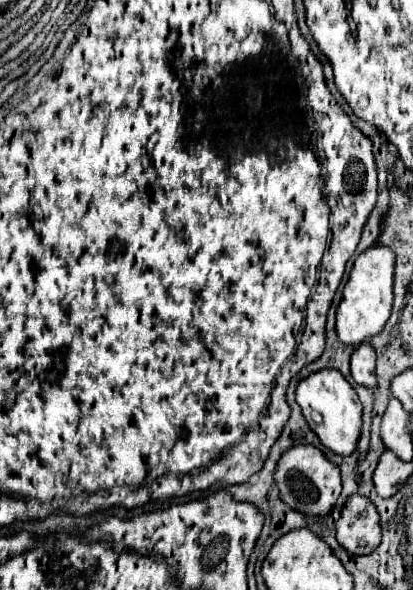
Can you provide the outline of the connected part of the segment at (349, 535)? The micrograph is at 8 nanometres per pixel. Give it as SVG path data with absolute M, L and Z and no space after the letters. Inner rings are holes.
M349 497L341 519L337 521L337 539L351 555L367 555L379 547L379 513L367 497Z

